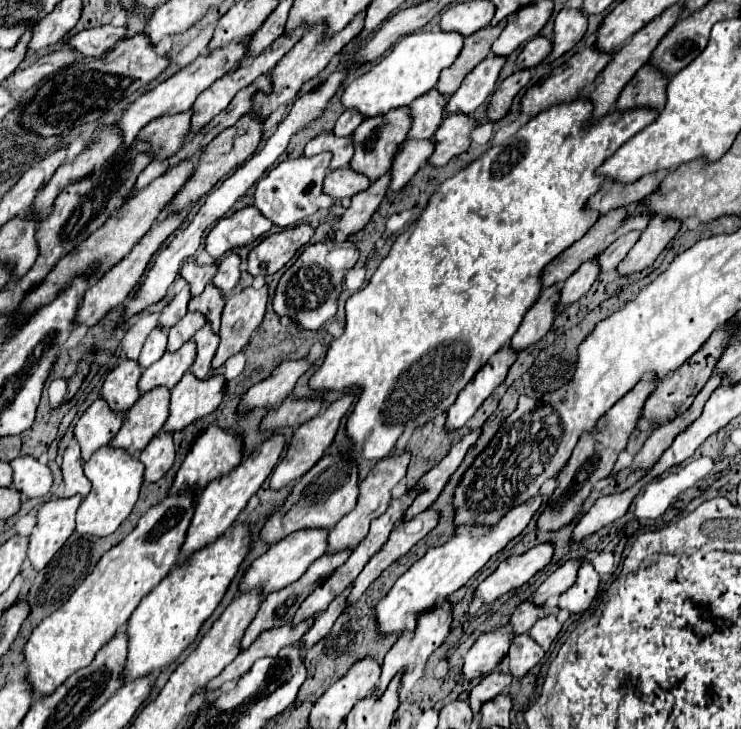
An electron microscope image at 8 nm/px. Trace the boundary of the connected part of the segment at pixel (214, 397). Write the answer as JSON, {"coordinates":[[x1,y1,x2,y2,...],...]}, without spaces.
{"coordinates":[[190,371,170,391,170,415,164,433,182,431,200,417,210,415,224,397,224,375,196,379]]}

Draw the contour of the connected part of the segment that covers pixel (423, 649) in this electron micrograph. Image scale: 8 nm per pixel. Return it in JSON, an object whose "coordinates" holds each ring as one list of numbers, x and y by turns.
{"coordinates":[[442,601,440,605,432,607,428,613,422,613,422,615,418,617,418,621,416,621,416,629,414,629,412,633,402,633,402,635,398,637,398,641,392,645,392,649,386,653,384,665,382,665,382,677,380,677,380,683,378,683,378,687,376,687,376,693,378,693,378,695,384,693,384,689,388,687,388,683,392,681,392,677,394,677,400,669,410,671,414,665,426,663,426,659,430,657,430,653,432,653,434,649,438,649,438,647,444,643,444,639,446,639,446,635,448,635,448,631,450,631,450,623,452,623,452,603,450,603,450,601]]}

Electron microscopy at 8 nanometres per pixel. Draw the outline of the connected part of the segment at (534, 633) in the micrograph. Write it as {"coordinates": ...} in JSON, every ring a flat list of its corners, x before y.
{"coordinates":[[546,615,546,617,538,619,536,625,532,625,530,637,548,651,548,647,552,645,552,641,560,633,560,629,562,629,562,623,554,615]]}

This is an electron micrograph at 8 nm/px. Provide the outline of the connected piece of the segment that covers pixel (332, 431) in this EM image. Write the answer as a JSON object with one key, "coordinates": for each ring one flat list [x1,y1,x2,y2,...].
{"coordinates":[[346,393,344,397,340,397,340,399,336,399,334,403,330,403,326,411,322,411,320,415,312,417,310,421,306,421,304,425,300,425,300,427,296,429,294,439,292,439,292,443,290,443,290,447,288,447,284,459,276,465,276,469,274,469,272,477,270,477,270,487,272,487,272,489,280,489,280,487,284,487,284,485,288,485,288,483,298,481,304,473,308,473,308,471,322,459,322,455,326,453,326,449,328,449,330,443,334,441,334,435,336,435,336,431,338,431,338,427,340,427,340,421,342,421,342,417,346,415,346,411,350,409,352,401,354,401,354,395,352,395,352,393]]}

